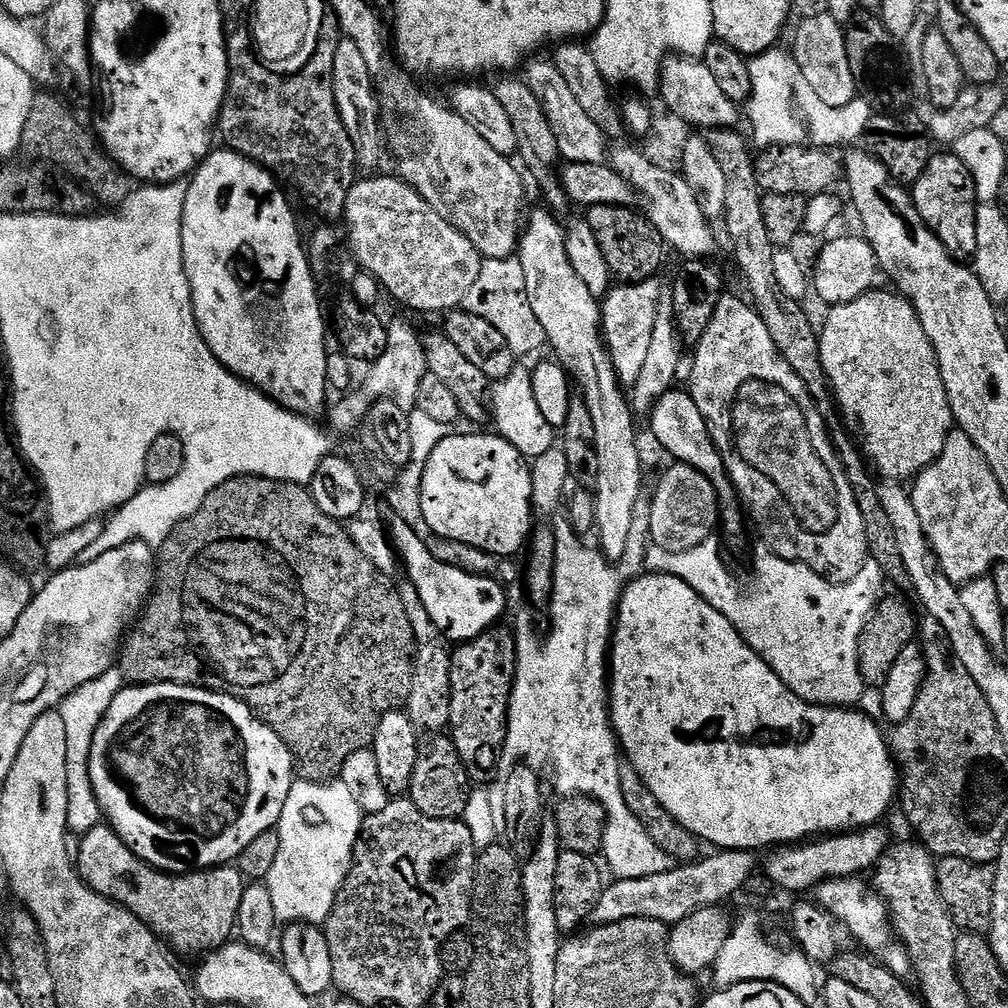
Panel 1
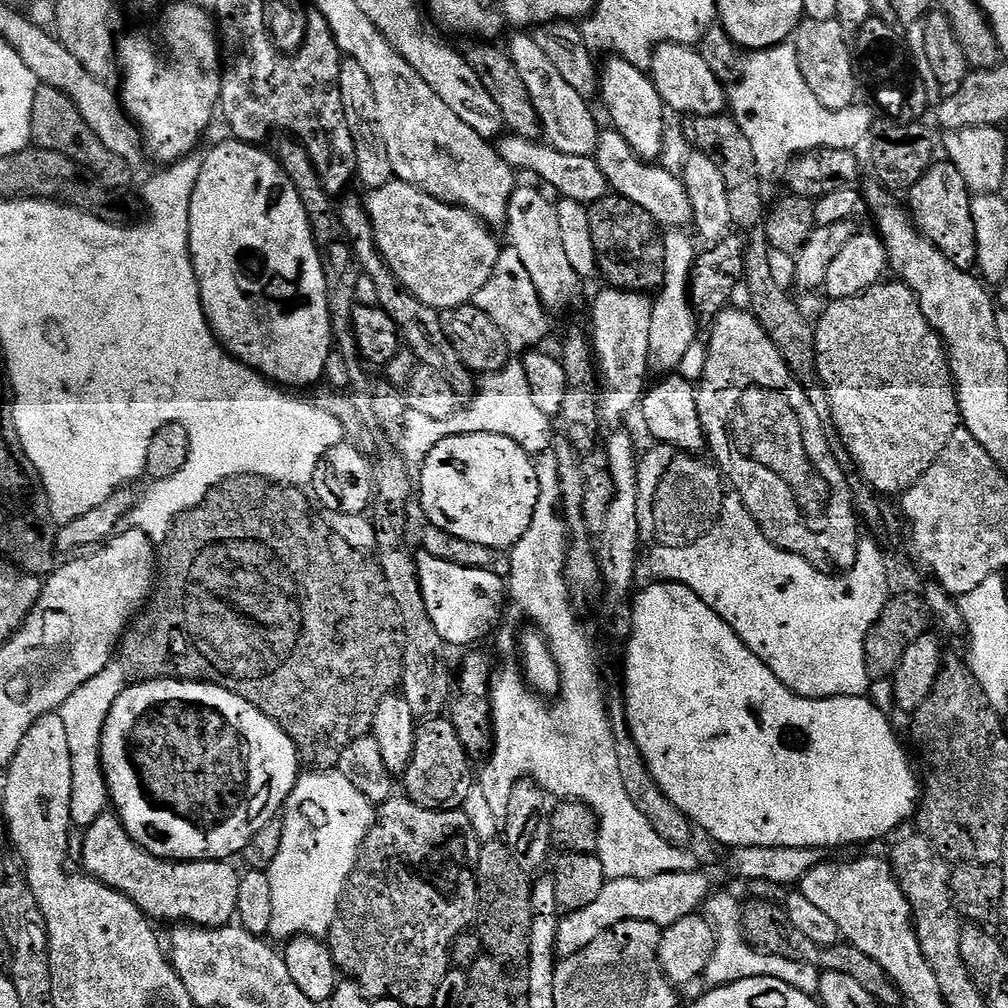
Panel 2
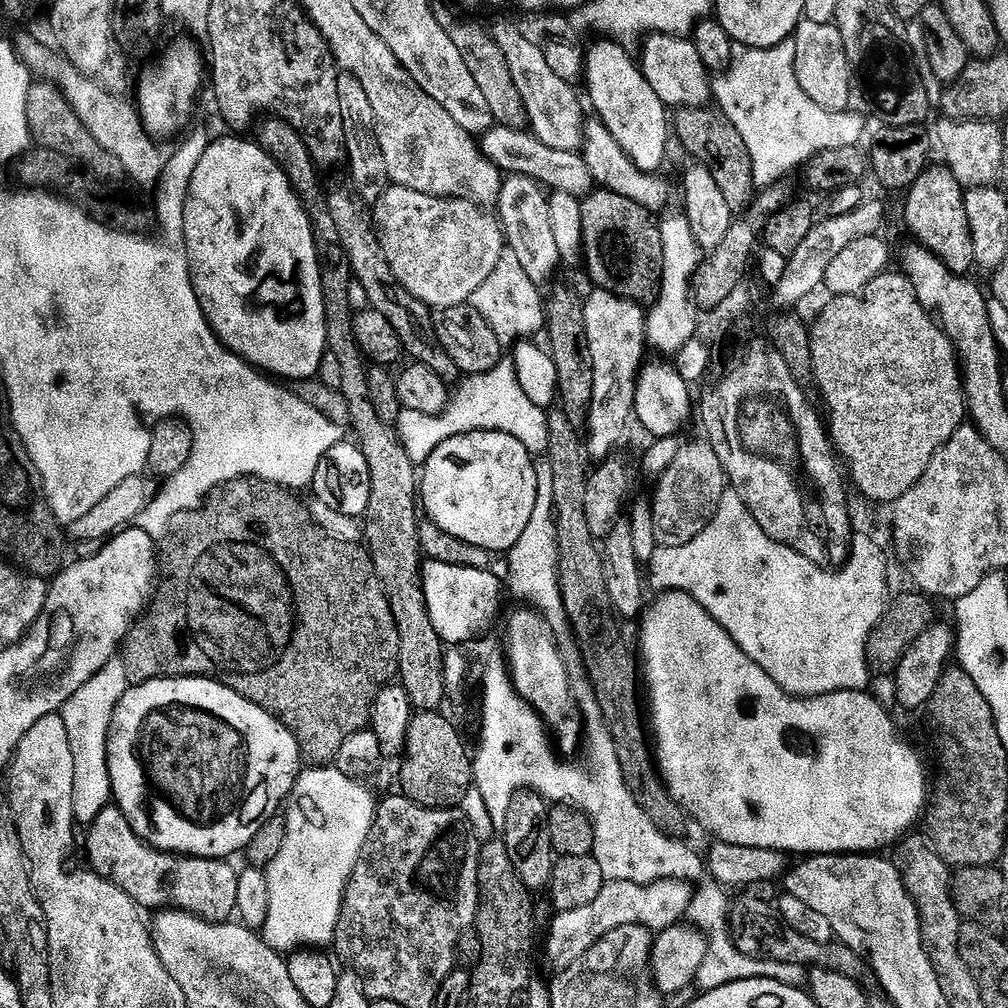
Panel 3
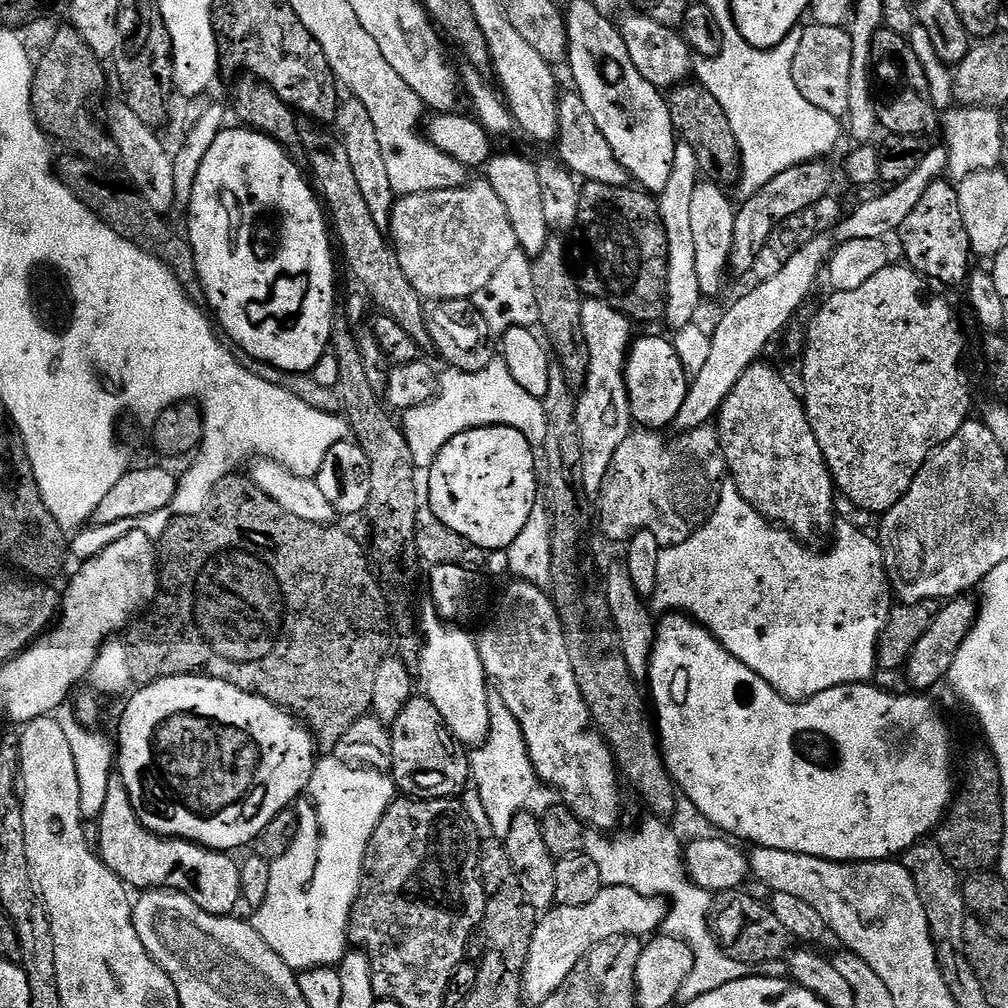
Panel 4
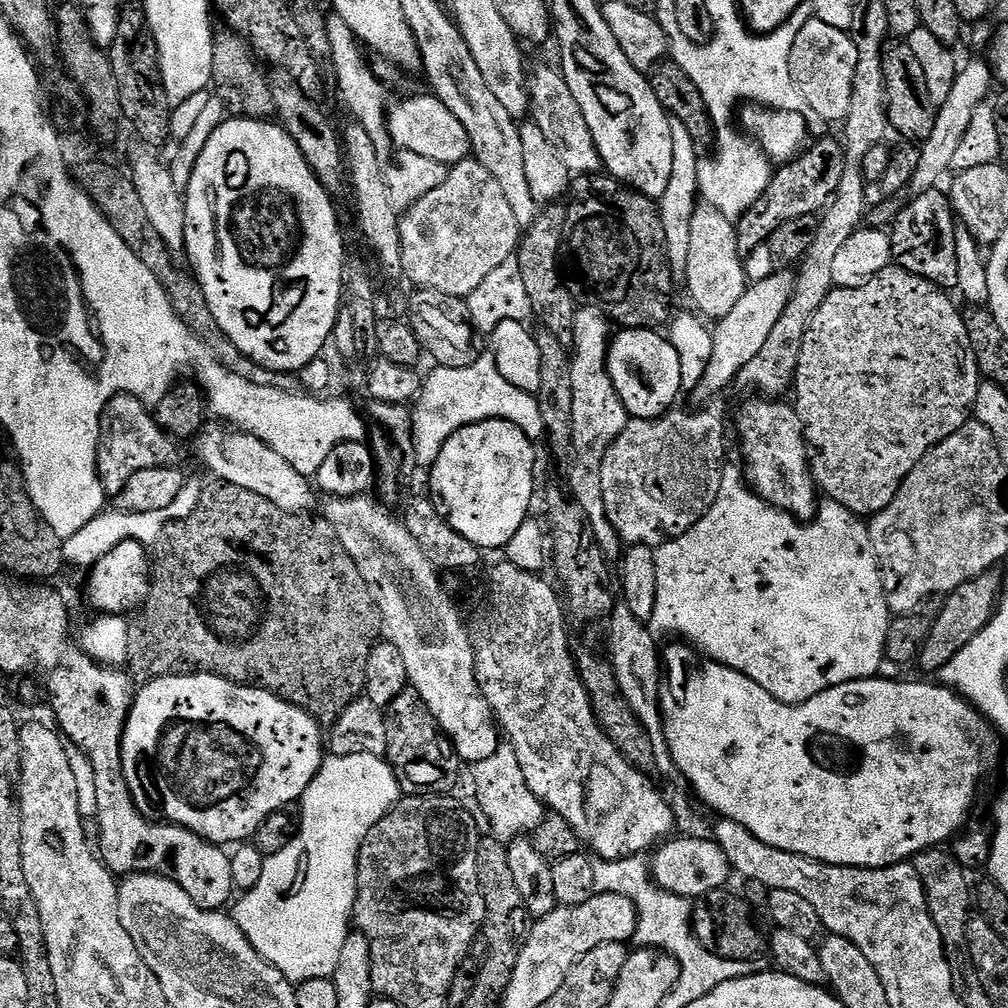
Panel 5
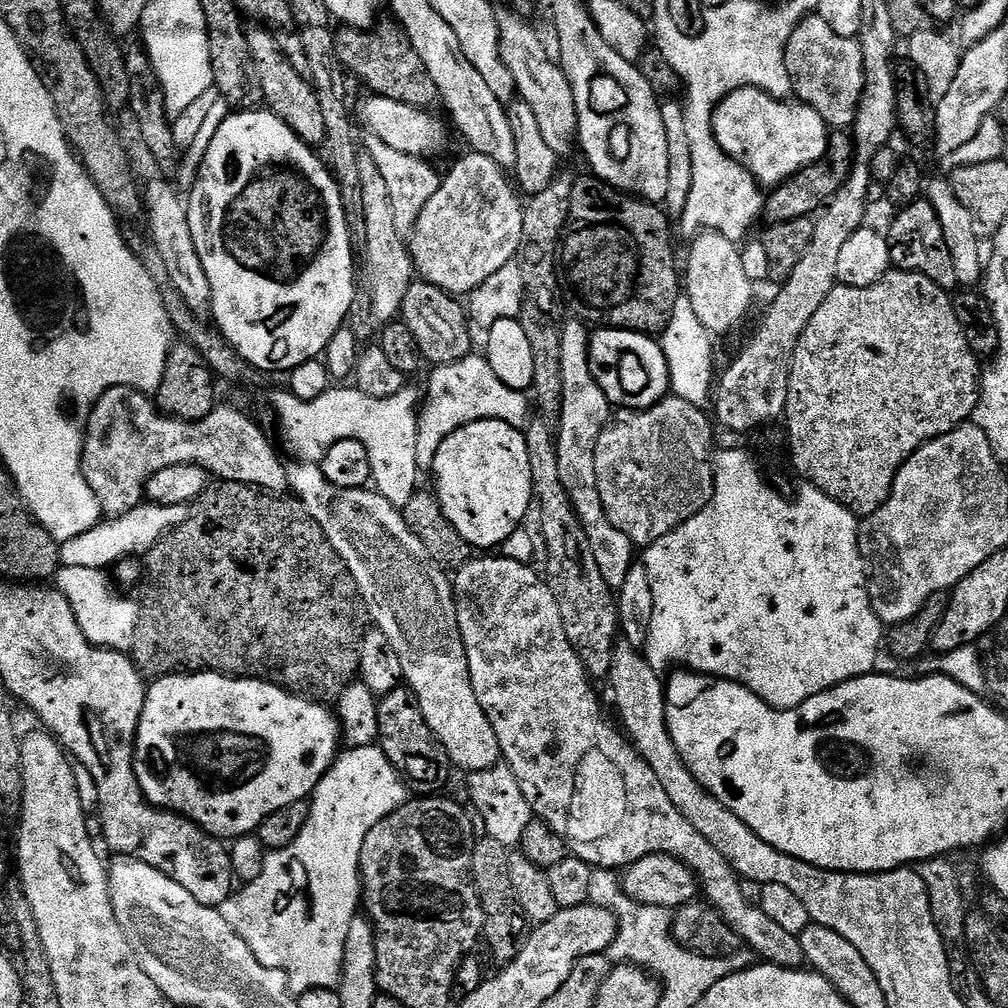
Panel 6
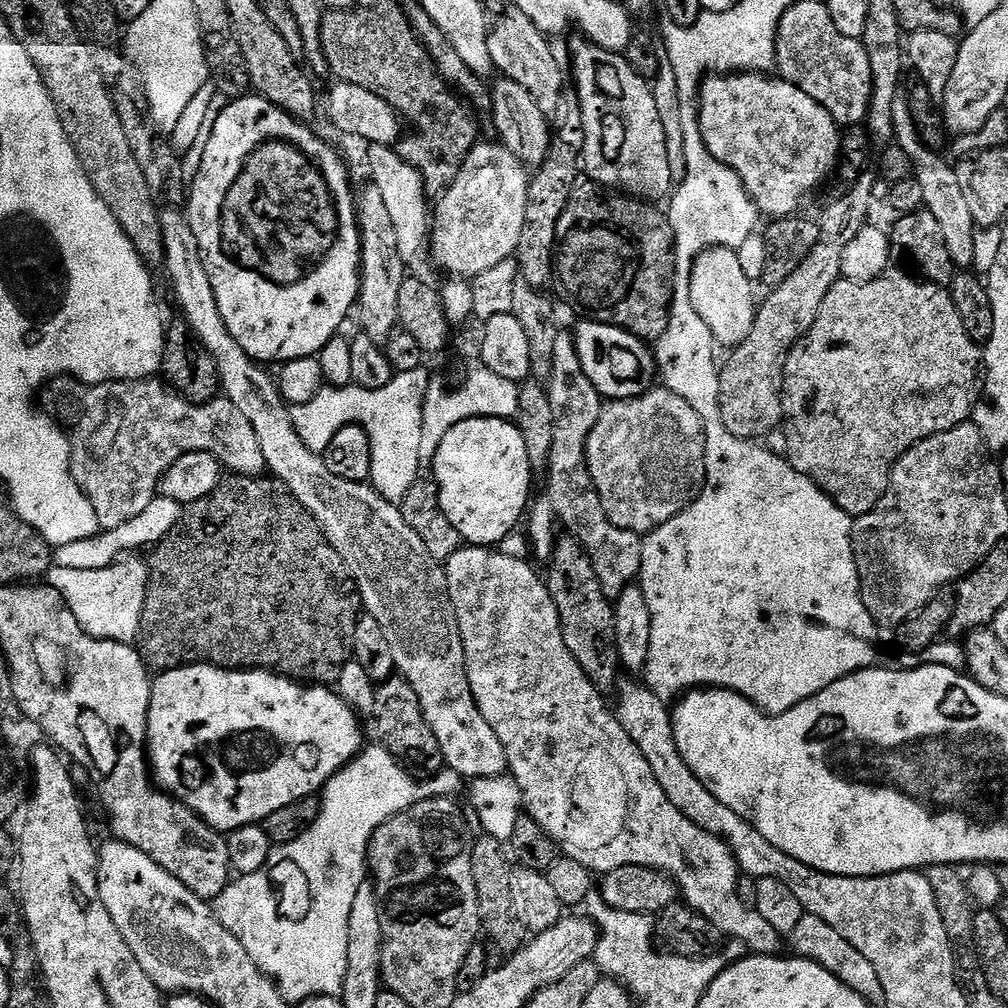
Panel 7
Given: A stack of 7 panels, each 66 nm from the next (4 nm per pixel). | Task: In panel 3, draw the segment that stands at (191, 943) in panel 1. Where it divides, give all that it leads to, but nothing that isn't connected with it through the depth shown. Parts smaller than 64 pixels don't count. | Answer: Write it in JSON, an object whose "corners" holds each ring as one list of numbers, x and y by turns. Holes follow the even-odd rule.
{"corners":[[115,806,104,808,87,832,91,871,117,884,130,899,142,902,145,909,171,905,168,904,171,900,192,900,191,907,205,920,228,922,233,919,238,902,238,872,228,865,231,863,161,852,147,844,132,829,123,810]]}

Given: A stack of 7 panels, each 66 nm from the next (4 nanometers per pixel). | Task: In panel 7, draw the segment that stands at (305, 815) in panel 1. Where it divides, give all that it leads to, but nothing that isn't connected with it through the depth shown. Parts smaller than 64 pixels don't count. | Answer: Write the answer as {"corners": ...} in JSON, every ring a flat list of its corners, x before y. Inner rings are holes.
{"corners":[[383,746,375,747,365,747,355,759,329,778,322,789,318,818,302,838,273,847,262,870,233,879,214,902,214,911,222,926,226,926,226,930,246,946,246,954,250,954,258,970,275,981,289,1002,318,995,339,997,344,991,350,906,354,906,359,887,366,882,368,844,374,830,420,800,452,798,457,795,455,792,460,784,462,788,462,777,451,770,441,770,431,779,421,779,424,781,416,785,417,777,405,765,395,760]]}

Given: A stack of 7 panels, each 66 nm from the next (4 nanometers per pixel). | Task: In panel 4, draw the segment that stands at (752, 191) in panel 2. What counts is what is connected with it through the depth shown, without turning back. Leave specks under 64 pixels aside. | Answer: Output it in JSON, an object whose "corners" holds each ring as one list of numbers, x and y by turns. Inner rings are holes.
{"corners":[[683,82,677,84,667,93,668,109,672,125,676,127,676,135,693,148,697,156,697,166,709,181,719,182,721,185,739,181,740,179,740,151,738,144,726,122,722,106,704,89,699,82]]}

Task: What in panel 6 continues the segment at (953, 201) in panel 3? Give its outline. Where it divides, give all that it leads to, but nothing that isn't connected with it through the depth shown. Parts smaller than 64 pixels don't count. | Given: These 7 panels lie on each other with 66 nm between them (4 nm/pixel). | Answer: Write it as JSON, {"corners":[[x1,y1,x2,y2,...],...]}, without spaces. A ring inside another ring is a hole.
{"corners":[[926,198,915,200,912,204,899,209,892,229,887,229,888,243,891,244,890,258,892,268,901,272,917,272,940,288,952,290,957,287,954,274,954,262,950,258,950,249,946,246,946,237,942,234,942,222,938,220,938,210]]}

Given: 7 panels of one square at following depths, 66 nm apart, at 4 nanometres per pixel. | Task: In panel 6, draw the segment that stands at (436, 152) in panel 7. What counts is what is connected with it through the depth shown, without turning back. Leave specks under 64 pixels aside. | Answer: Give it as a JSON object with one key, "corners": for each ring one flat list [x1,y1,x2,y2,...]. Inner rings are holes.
{"corners":[[345,27,342,31,335,33,336,56,352,76,356,75,368,86,369,93,412,104,416,108,427,109,437,103,434,78,430,78,403,28,396,32,380,32,375,27,371,30]]}

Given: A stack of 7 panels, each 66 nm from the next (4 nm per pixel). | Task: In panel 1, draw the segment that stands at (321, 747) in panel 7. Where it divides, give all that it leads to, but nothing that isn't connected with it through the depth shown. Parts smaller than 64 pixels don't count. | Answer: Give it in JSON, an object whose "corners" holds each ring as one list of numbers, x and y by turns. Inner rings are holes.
{"corners":[[138,684,121,688,114,702,110,702,110,710,106,710,94,734,90,778,94,782,94,792,100,803,103,819,120,835,122,842,126,842,129,850,159,872,183,874,231,865,242,854,242,850,246,850,246,846,250,846,250,842,258,838,258,834,279,825,282,806,286,806,286,798,294,783,294,761,292,752,282,742,282,738,274,734,269,724,262,723,252,709,224,692,192,688,188,684]]}

